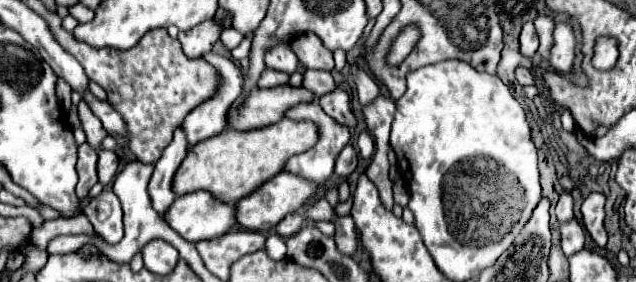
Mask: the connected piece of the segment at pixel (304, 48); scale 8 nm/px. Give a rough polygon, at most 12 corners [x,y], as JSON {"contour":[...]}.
{"contour":[[313,33],[289,45],[307,69],[331,71],[333,54]]}

